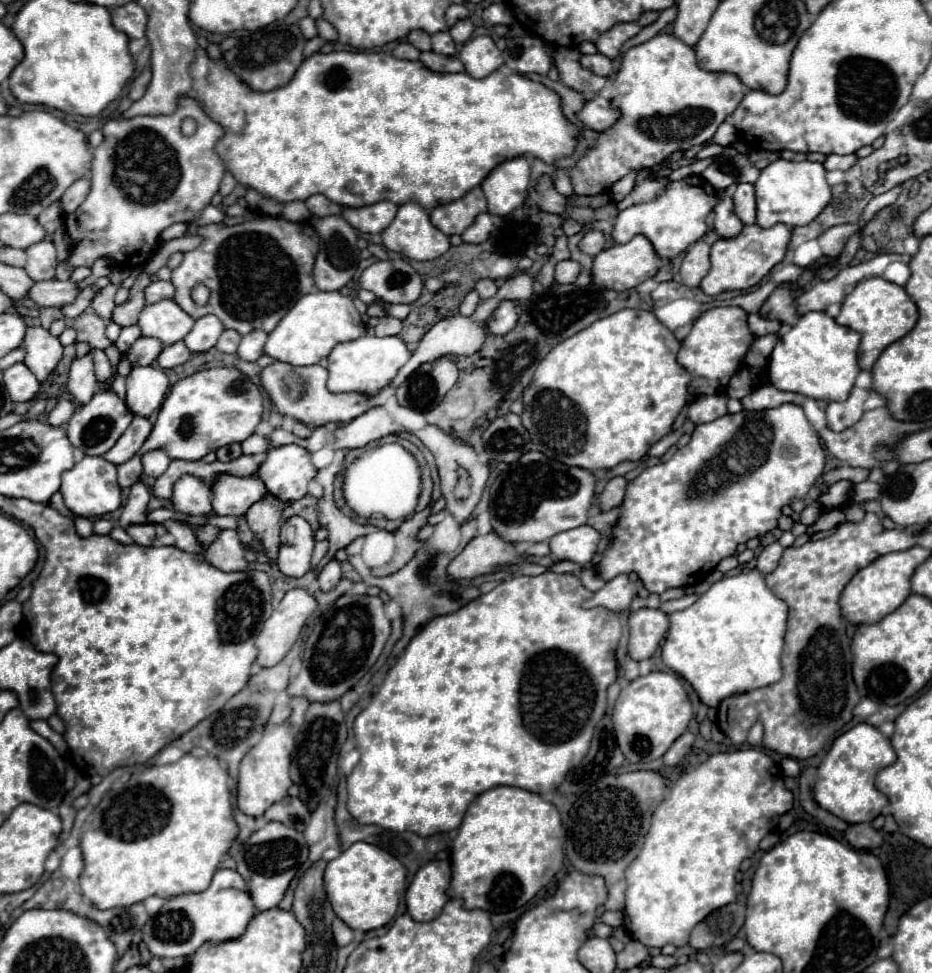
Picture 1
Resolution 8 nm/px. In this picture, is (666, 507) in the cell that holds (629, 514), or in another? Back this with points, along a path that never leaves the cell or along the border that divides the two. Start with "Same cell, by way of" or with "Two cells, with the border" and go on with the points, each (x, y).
Same cell, by way of (644, 515)

